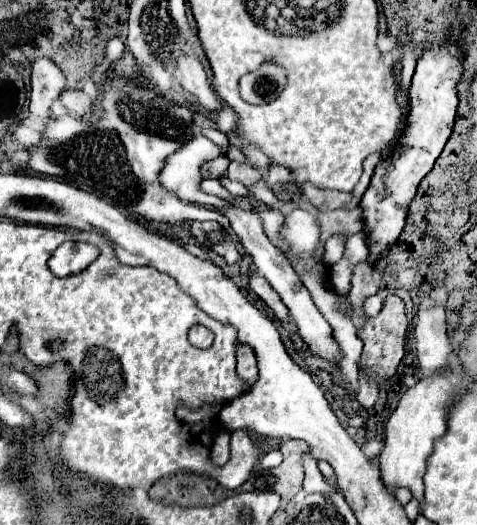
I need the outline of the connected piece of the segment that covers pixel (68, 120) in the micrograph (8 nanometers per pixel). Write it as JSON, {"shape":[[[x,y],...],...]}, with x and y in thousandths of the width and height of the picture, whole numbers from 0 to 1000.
{"shape":[[[243,141],[218,149],[205,187],[214,206],[210,225],[193,217],[176,225],[155,225],[147,217],[113,225],[92,244],[88,267],[63,282],[59,320],[84,331],[122,335],[138,347],[151,343],[155,354],[197,366],[239,392],[256,392],[306,419],[356,427],[436,419],[436,411],[423,411],[428,392],[411,389],[411,408],[398,408],[394,392],[331,343],[348,301],[403,263],[403,210]]]}

